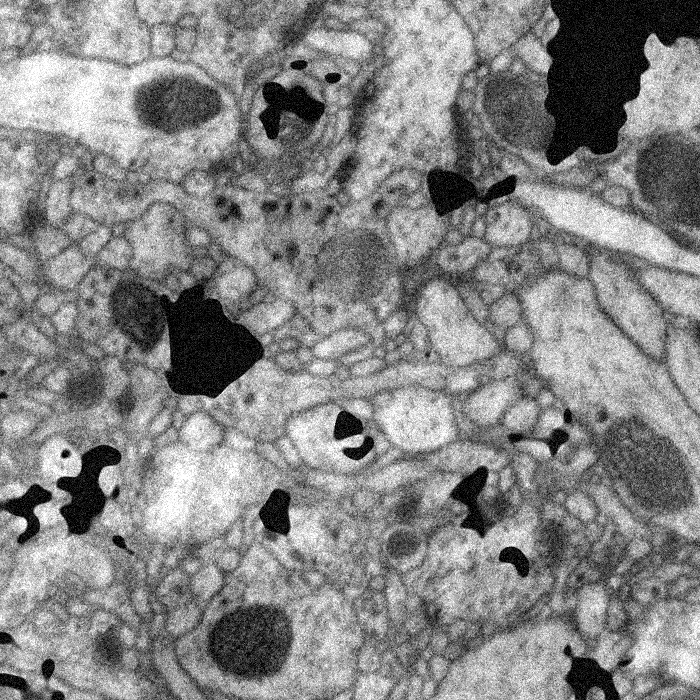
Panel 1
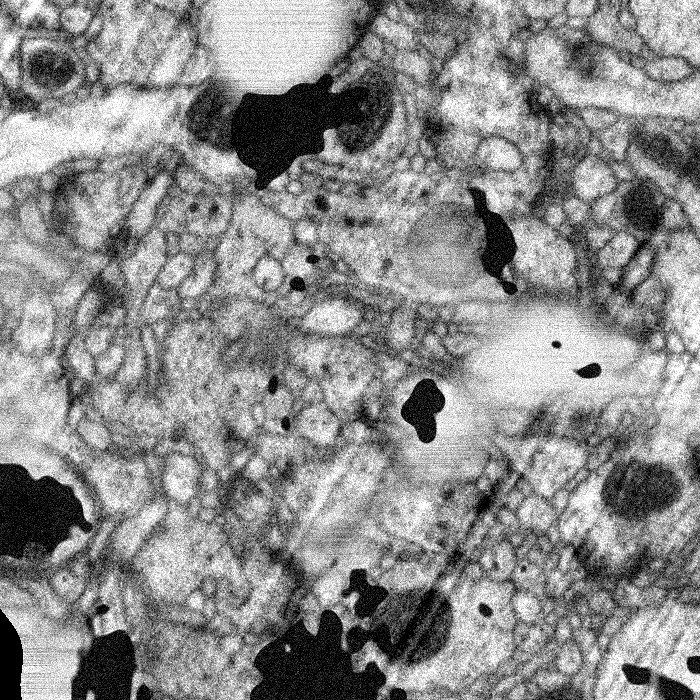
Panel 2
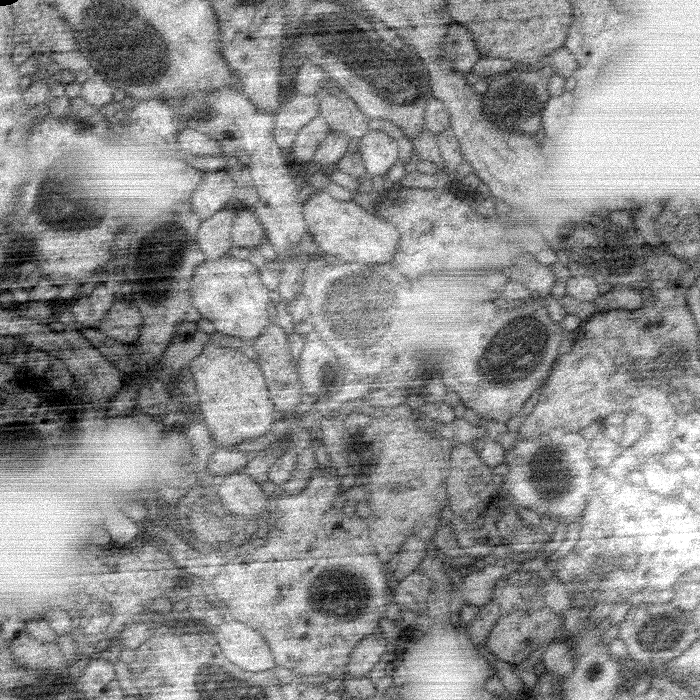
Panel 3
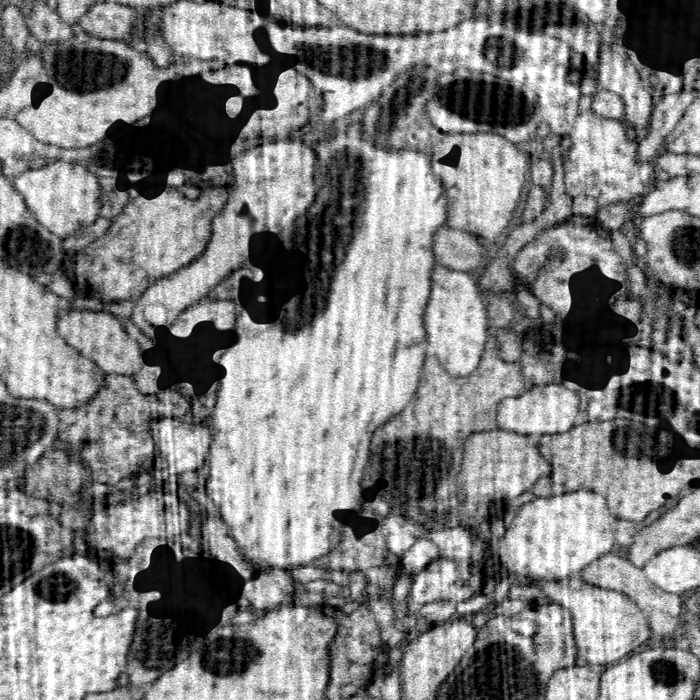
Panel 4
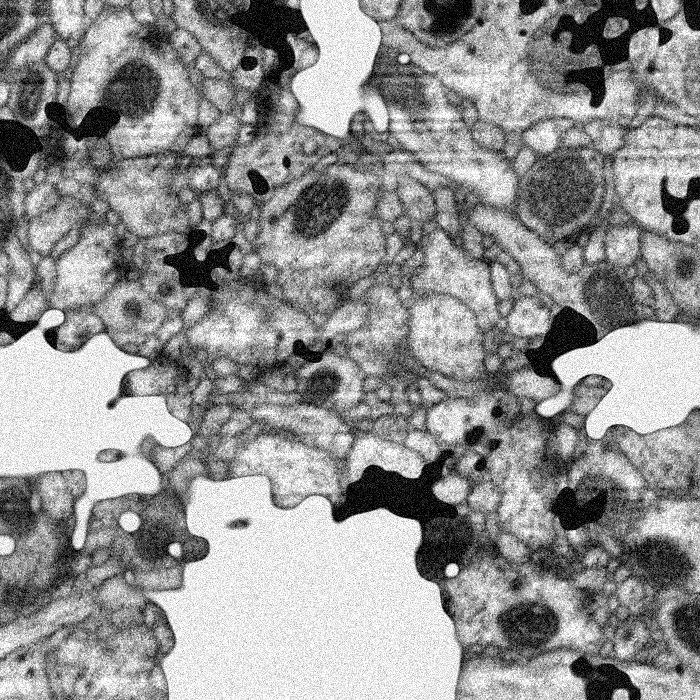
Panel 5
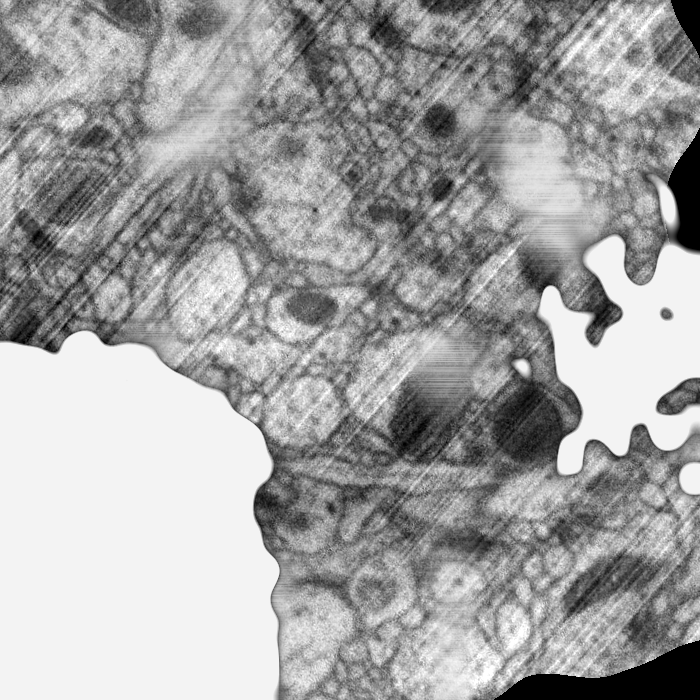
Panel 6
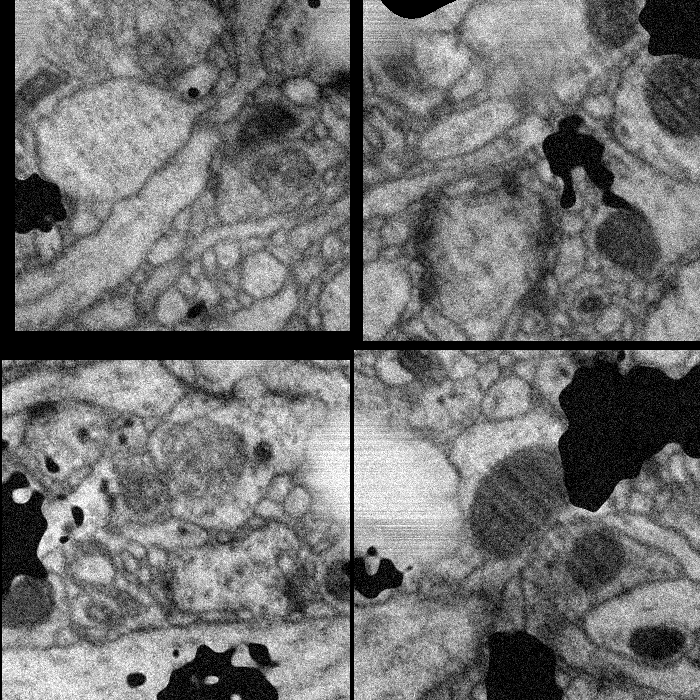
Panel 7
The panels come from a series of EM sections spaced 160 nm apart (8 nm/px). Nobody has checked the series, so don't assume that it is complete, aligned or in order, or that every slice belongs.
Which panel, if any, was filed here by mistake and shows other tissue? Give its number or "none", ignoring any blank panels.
4

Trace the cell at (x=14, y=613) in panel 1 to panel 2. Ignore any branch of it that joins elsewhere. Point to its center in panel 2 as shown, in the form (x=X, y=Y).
(x=179, y=555)

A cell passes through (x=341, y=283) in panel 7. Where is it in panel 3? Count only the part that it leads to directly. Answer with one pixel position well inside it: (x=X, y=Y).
(x=340, y=228)

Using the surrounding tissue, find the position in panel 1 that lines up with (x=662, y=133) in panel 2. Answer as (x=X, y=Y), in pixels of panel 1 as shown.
(x=581, y=196)

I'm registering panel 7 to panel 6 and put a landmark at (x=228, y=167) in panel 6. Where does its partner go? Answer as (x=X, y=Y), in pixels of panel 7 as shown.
(x=414, y=206)

